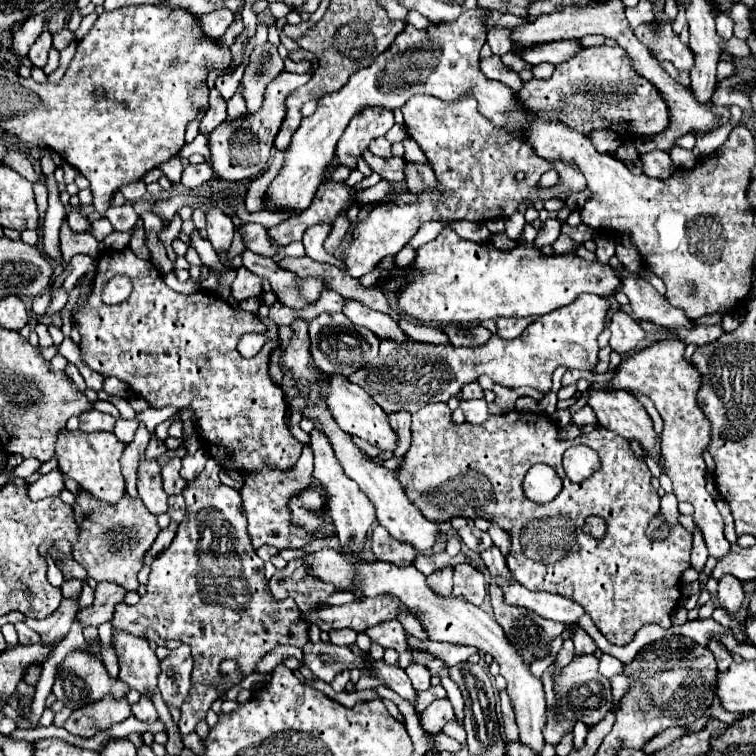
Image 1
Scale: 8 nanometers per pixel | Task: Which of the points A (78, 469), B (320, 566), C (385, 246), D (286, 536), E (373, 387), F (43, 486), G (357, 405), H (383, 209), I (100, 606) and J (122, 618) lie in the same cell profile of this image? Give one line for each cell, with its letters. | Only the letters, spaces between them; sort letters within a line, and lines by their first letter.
A
B
C H
D
E
F
G
I
J

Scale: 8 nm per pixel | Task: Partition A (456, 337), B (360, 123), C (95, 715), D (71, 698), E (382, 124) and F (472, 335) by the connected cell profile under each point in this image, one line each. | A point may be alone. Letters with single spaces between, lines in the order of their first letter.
A F
B E
C
D

